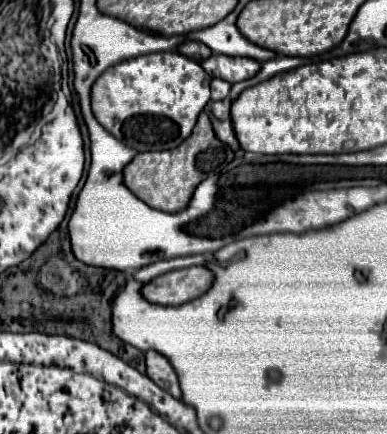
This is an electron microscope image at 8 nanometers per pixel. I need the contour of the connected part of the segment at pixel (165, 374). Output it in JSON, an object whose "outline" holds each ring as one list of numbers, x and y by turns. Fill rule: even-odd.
{"outline":[[146,351,146,367,148,367,148,371,146,371,148,377,156,385,166,389,172,397,180,399,180,387,178,387,176,371,164,355,160,355,158,351]]}

